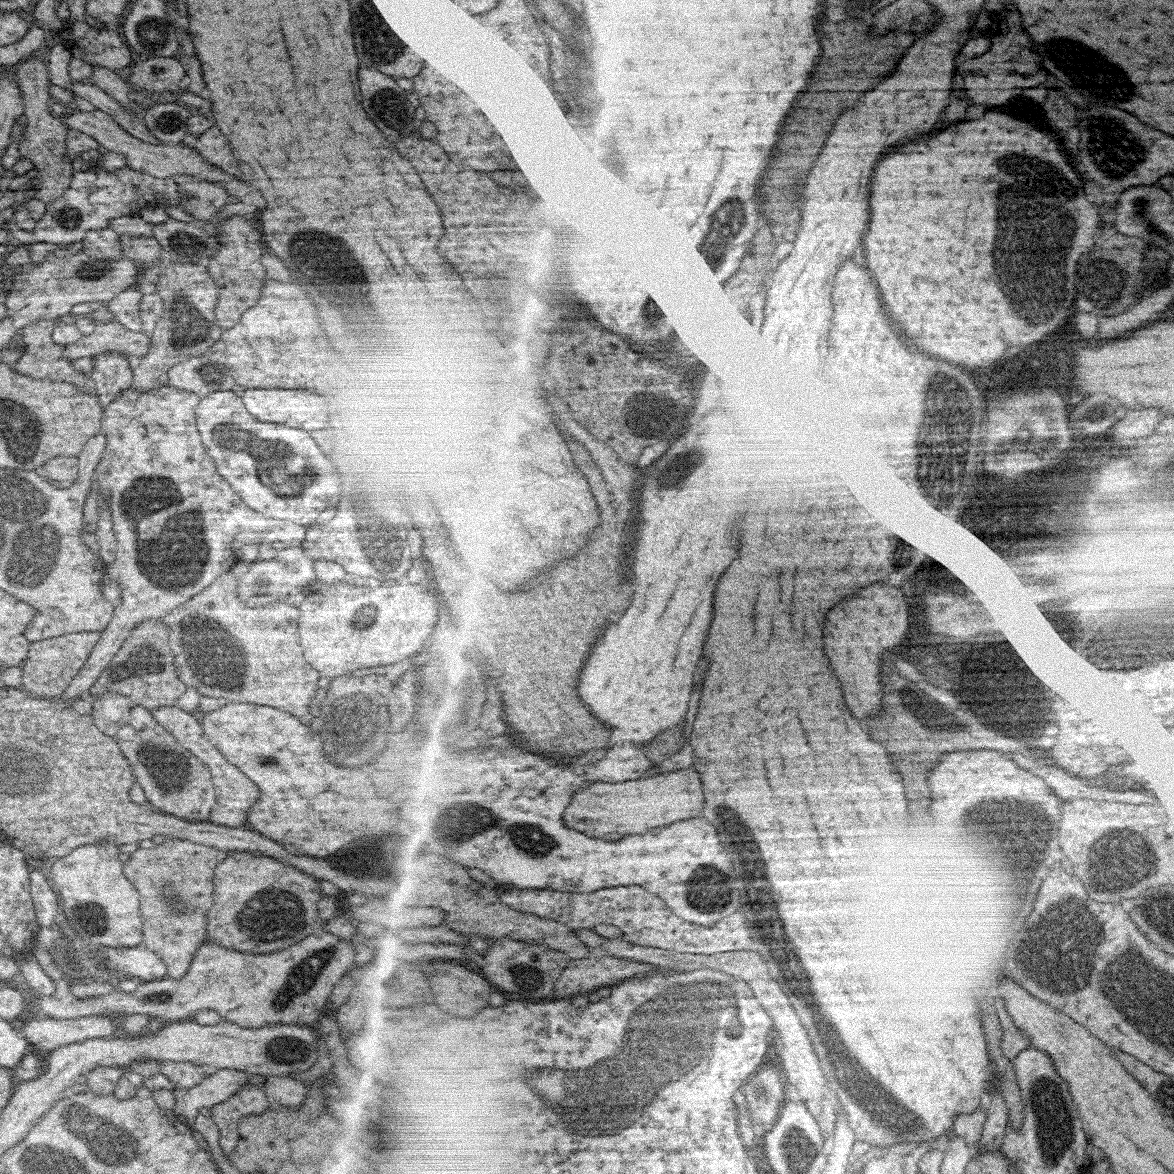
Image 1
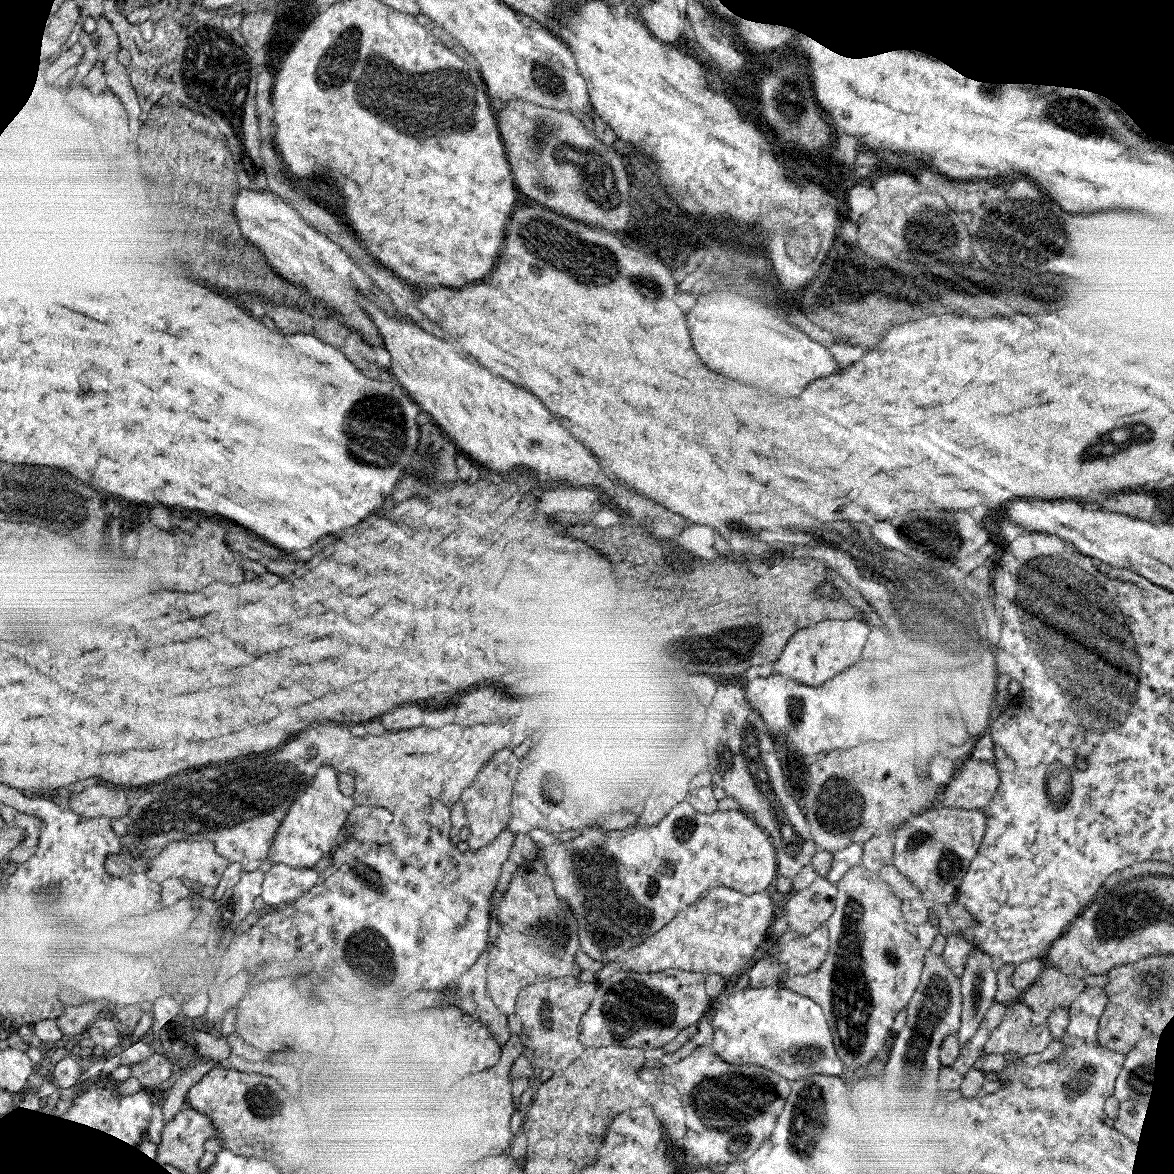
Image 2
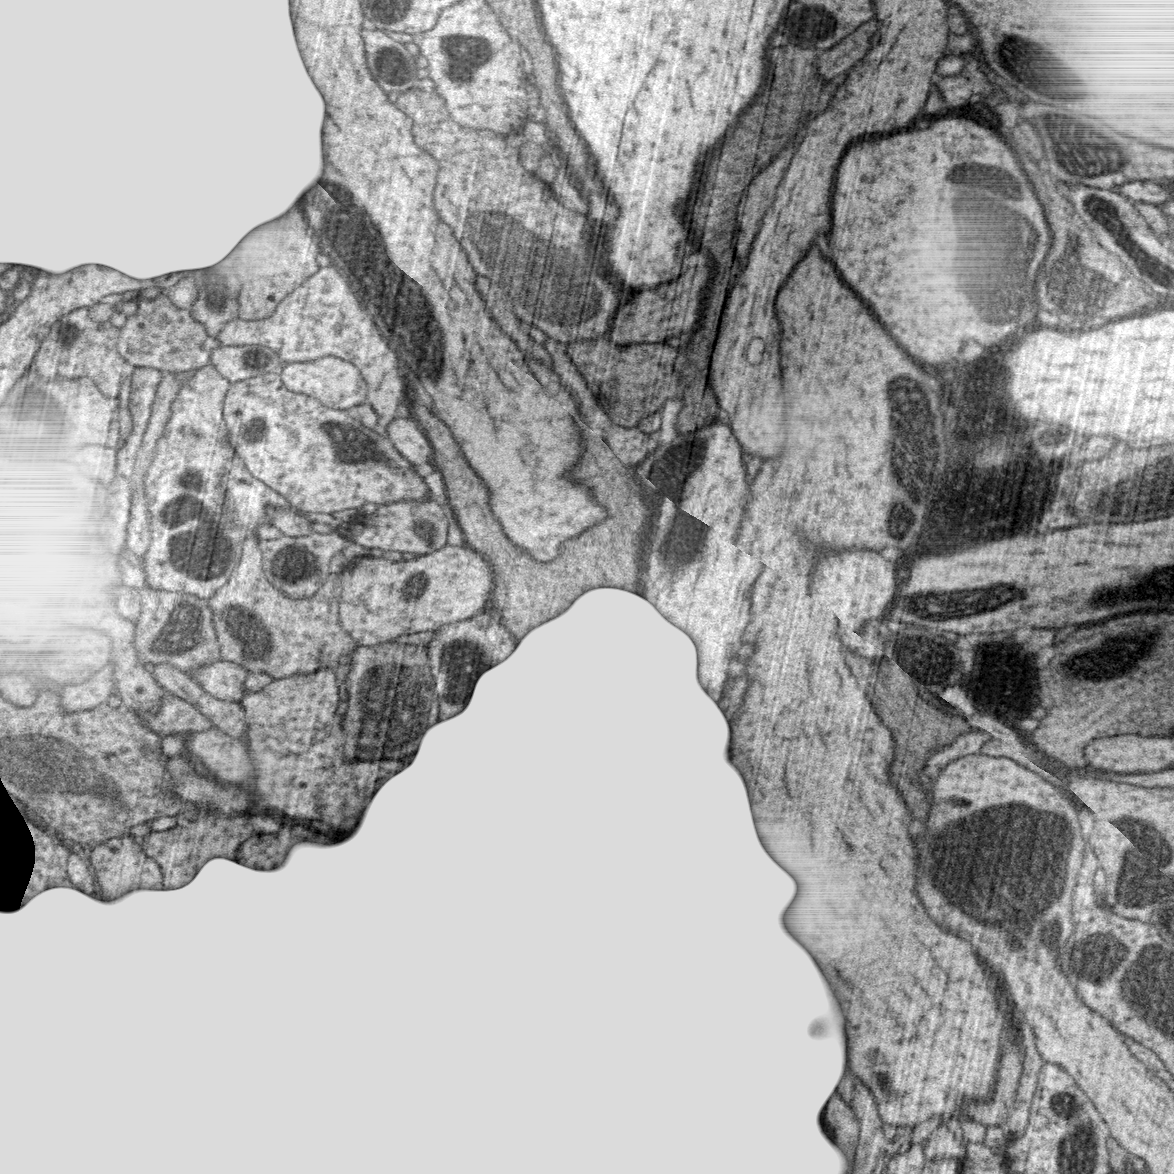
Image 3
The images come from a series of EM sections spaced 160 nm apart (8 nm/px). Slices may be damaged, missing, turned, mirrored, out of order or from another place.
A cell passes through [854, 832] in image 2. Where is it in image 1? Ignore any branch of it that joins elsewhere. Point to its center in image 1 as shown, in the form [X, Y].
[440, 883]

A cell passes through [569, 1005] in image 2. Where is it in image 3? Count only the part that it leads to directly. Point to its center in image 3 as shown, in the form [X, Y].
[174, 629]

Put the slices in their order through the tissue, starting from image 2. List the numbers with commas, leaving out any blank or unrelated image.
2, 1, 3

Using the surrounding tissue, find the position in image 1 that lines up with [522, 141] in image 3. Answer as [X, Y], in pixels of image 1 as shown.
[513, 186]

